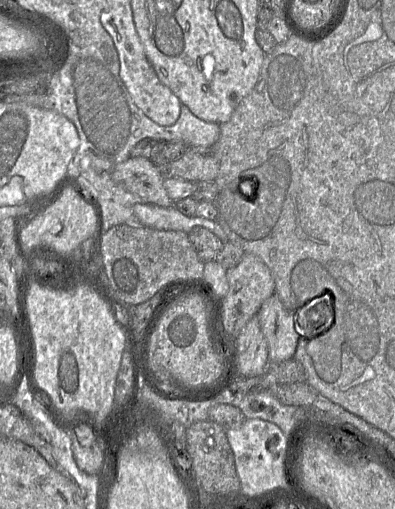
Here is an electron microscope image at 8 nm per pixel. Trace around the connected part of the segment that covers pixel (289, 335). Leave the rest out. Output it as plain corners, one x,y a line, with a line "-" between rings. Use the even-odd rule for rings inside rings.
277,294
263,303
257,314
262,332
268,343
269,361
282,362
294,357
299,334
294,327
296,320
304,320
298,312
289,311

